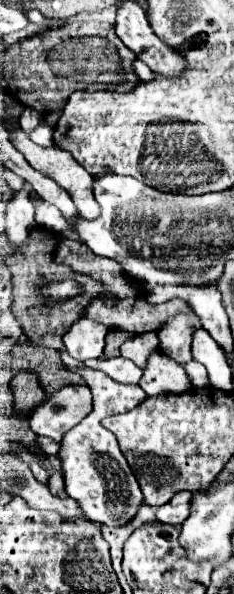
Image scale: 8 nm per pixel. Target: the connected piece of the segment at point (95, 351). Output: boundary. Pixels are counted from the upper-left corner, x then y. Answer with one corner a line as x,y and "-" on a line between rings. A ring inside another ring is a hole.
78,319
64,335
66,351
78,361
100,359
104,353
106,327
92,319

